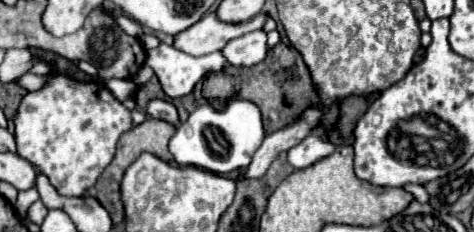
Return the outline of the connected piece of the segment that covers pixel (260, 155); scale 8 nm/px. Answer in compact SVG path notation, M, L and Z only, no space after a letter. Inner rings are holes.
M310 107L308 111L304 111L304 119L298 119L296 123L292 123L292 127L286 127L286 129L280 129L276 133L266 135L266 139L262 141L262 145L254 153L248 169L238 179L264 177L268 167L272 165L272 161L280 153L292 149L296 143L300 143L304 137L308 137L312 133L312 123L316 123L316 119L320 119L320 117L322 117L322 111L316 107Z

